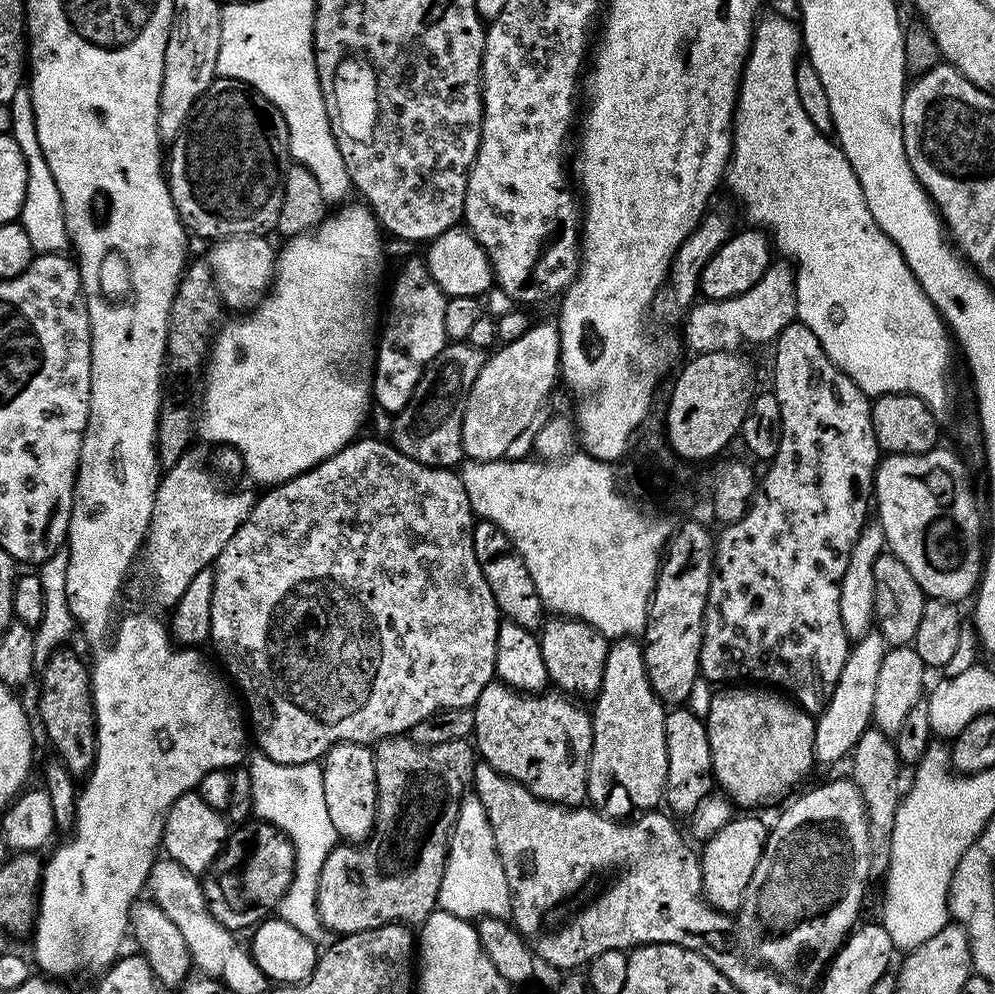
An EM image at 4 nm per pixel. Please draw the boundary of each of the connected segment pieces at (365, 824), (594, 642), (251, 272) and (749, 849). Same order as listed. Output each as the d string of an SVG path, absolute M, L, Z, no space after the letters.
M343 740L322 757L322 794L326 794L326 810L330 810L330 822L334 822L334 830L341 841L349 844L363 844L376 821L378 806L378 786L374 774L374 754L366 744L355 744Z
M556 614L545 619L539 629L538 639L542 650L542 662L546 662L549 681L561 693L571 694L576 698L595 697L602 686L604 663L610 647L609 637L603 636L599 630L586 622Z
M263 235L223 237L217 239L206 254L221 303L234 310L233 313L240 314L254 308L274 282L278 254L275 246L273 248L267 240Z
M740 814L732 818L717 833L703 841L704 846L699 853L702 882L704 883L704 899L720 912L735 914L740 911L746 886L750 886L750 878L754 878L754 866L758 866L758 858L762 858L762 850L768 841L769 825L763 824L756 814Z

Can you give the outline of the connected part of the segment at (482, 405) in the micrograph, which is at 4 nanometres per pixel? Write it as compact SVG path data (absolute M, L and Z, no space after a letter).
M544 320L529 325L527 331L495 349L484 361L478 378L467 398L463 410L462 444L465 457L476 461L503 459L512 444L529 428L538 410L559 379L560 330L555 320Z

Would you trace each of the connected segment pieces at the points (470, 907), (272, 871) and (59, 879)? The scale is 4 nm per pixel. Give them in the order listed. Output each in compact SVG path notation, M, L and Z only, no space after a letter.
M475 794L465 795L452 827L452 839L448 841L448 861L442 874L442 886L438 890L439 911L449 912L469 922L486 916L504 918L511 913L510 886L496 853L492 830L486 810L482 810L482 802Z
M260 822L257 825L252 832L252 849L248 852L248 861L245 862L240 877L228 888L227 870L217 867L209 871L202 880L210 914L214 914L220 924L233 930L251 929L265 919L266 912L260 908L275 909L286 890L290 890L290 882L294 878L296 855L294 846L288 841L288 835L273 824Z
M136 612L133 616L126 617L117 626L116 637L113 638L112 644L106 645L104 652L100 652L96 656L96 669L93 667L90 672L92 704L96 717L96 760L91 772L83 781L83 784L85 783L84 789L83 786L79 789L76 823L68 836L70 838L49 860L46 860L46 867L40 877L38 915L34 931L30 936L32 952L36 955L37 962L40 963L41 969L39 968L39 971L49 977L64 978L62 976L68 976L71 972L94 972L100 967L103 969L113 961L113 958L121 955L120 943L123 942L124 936L126 940L130 932L128 915L132 905L145 891L152 863L156 861L162 848L168 808L182 794L193 791L206 774L219 768L232 770L243 761L240 759L244 756L244 736L246 740L245 713L242 711L229 681L219 671L216 673L196 652L199 651L192 646L174 646L169 625L165 621L163 624L158 617L151 616L148 612Z

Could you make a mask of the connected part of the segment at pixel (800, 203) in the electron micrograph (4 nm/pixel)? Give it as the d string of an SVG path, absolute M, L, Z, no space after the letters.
M765 11L756 21L752 48L748 52L748 60L744 63L744 74L740 78L740 91L736 97L736 115L732 134L732 159L726 173L726 184L732 187L733 194L744 203L744 212L752 219L749 221L753 225L767 230L775 247L779 251L781 248L789 256L785 257L798 265L795 269L796 315L799 323L807 326L814 334L814 338L818 338L818 342L822 346L822 350L826 350L830 362L834 362L834 366L838 366L838 370L846 373L869 398L885 396L891 392L909 392L911 396L922 398L926 402L926 406L930 406L933 412L943 414L948 408L948 403L952 400L952 392L948 389L948 363L952 360L953 348L950 343L950 333L944 321L940 319L940 312L932 305L930 298L914 278L910 266L905 262L904 255L900 253L896 243L880 229L878 222L874 222L874 214L870 214L870 206L866 206L862 186L858 182L850 162L844 157L844 151L840 148L839 143L820 132L818 126L814 126L814 122L810 122L806 110L802 110L802 102L798 102L798 86L794 86L794 74L797 63L802 56L801 29L797 25L795 28L782 13L767 12Z

